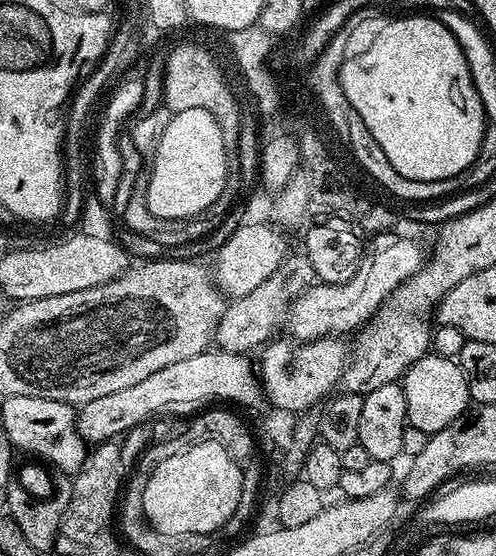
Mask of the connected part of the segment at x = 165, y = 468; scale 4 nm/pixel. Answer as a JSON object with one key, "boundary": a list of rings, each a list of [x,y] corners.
{"boundary":[[[198,440],[159,462],[143,490],[145,519],[156,531],[171,534],[216,533],[230,523],[243,494],[242,468],[231,460],[219,442]]]}

